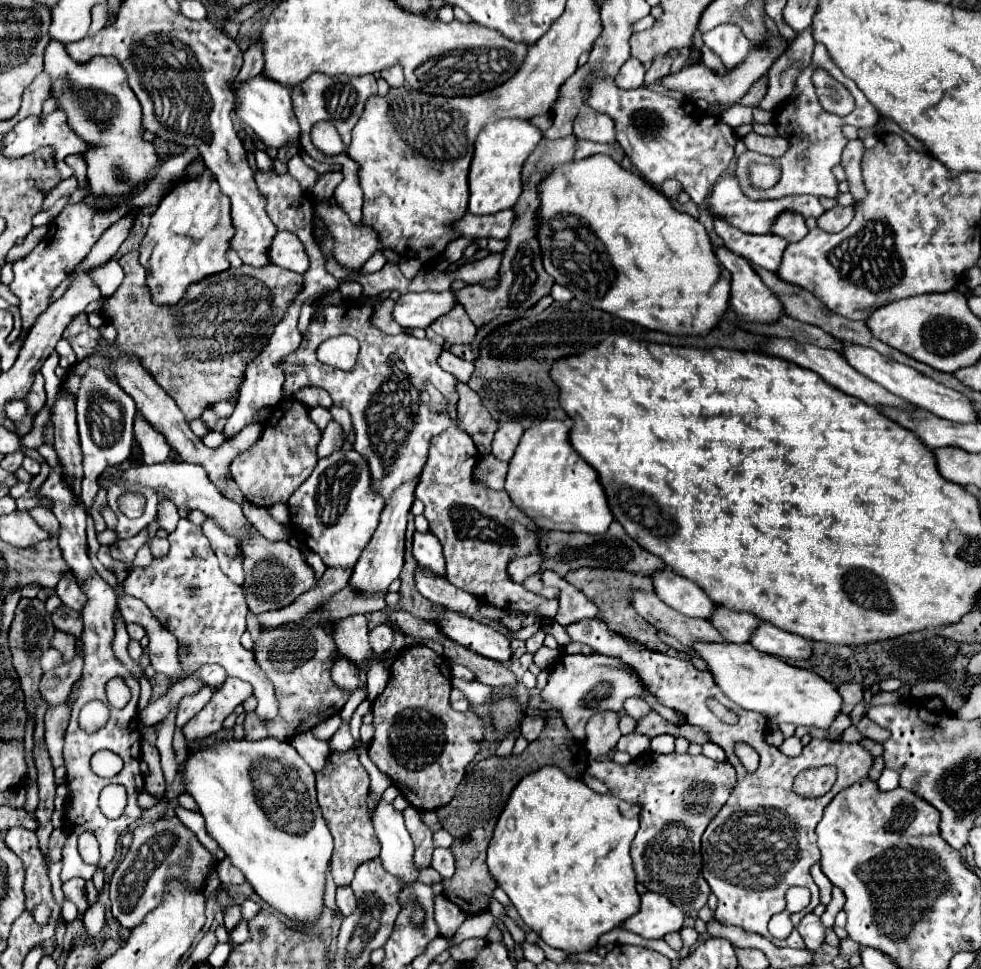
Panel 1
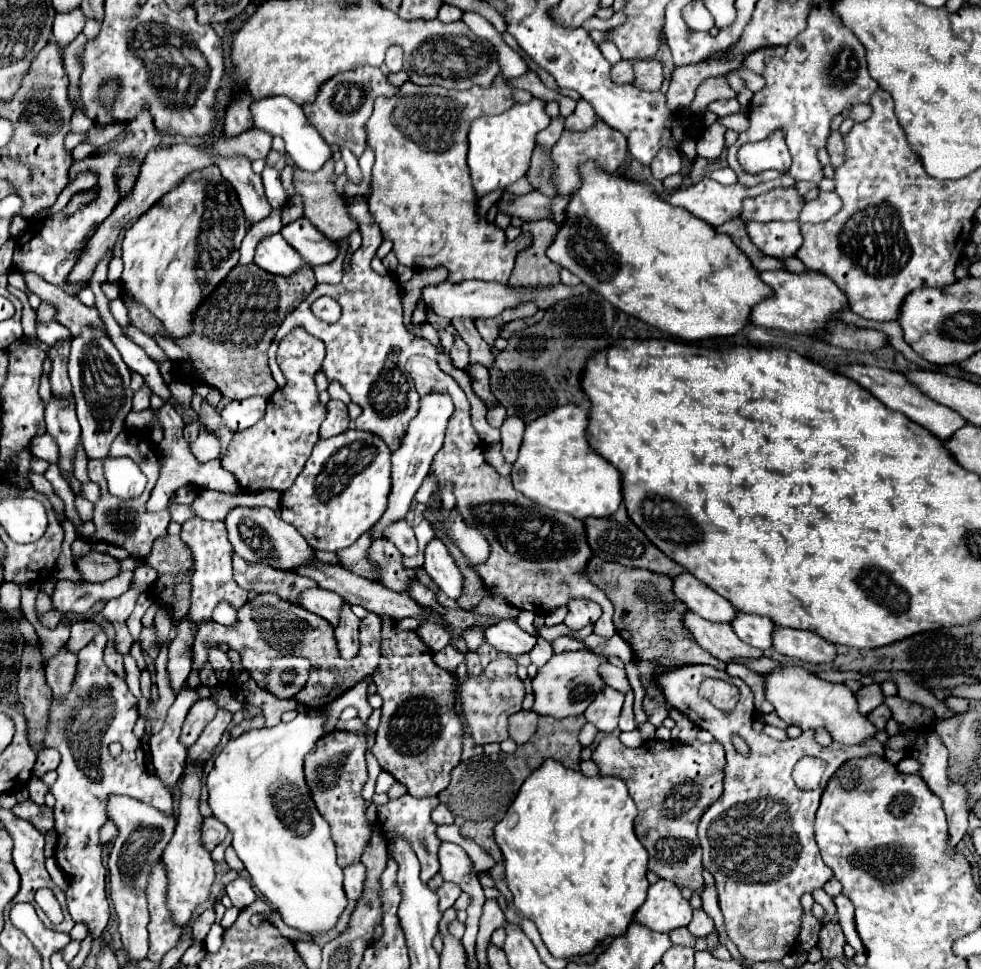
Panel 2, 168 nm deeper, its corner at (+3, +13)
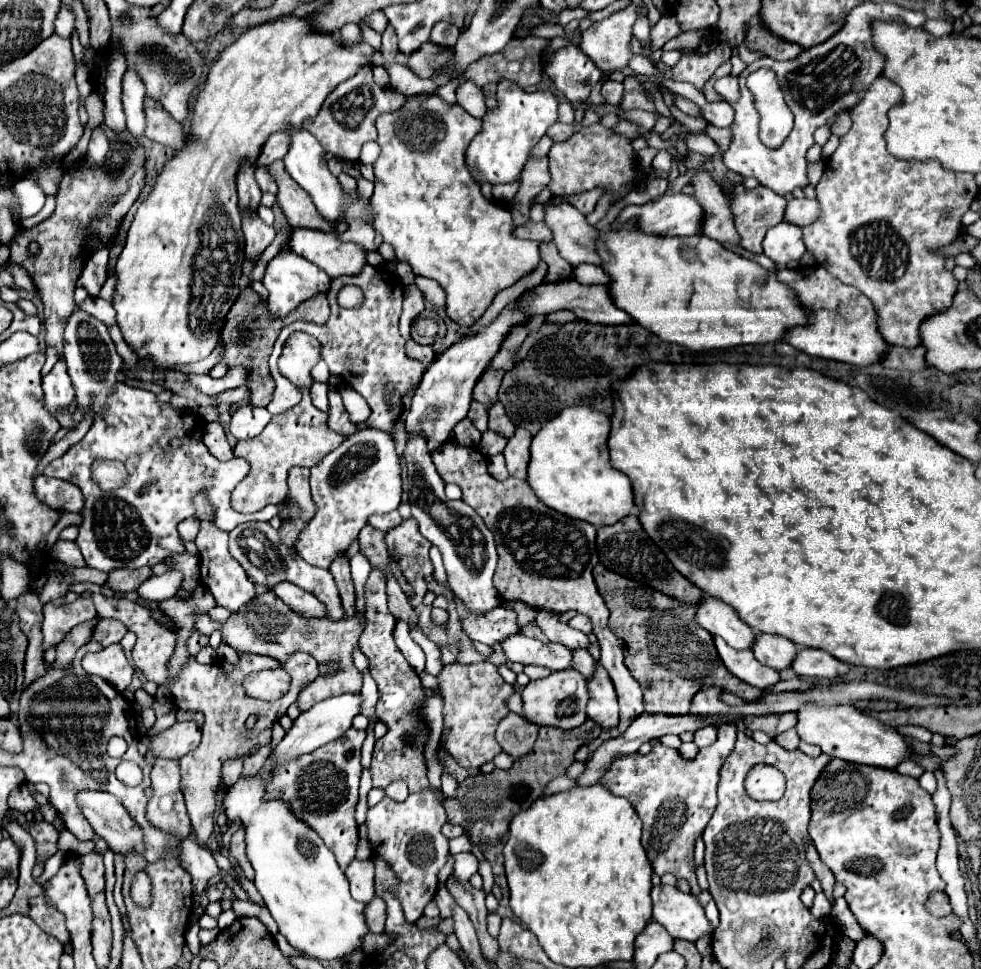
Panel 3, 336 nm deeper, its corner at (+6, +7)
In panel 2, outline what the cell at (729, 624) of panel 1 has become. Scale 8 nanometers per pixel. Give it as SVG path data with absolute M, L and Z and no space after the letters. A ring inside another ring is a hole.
M738 612L738 616L732 620L732 628L738 634L738 638L744 640L746 644L756 646L760 650L772 648L772 634L776 630L776 624L770 622L768 618Z

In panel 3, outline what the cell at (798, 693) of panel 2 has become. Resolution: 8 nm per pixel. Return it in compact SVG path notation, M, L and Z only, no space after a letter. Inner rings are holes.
M807 702L797 710L795 730L803 742L817 744L825 754L833 758L841 758L857 764L895 768L901 760L907 758L907 752L909 752L901 734L897 734L891 726L881 724L873 716L861 712L853 704L819 706L815 702Z

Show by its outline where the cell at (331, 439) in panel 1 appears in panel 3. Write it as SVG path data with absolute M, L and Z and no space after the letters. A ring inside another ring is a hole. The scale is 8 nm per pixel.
M329 392L329 428L337 434L343 434L343 436L349 436L357 430L355 424L351 424L349 416L347 416L347 410L341 402L341 396L339 392Z

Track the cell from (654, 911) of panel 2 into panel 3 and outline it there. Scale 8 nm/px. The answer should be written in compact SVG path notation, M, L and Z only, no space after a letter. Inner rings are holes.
M655 886L653 898L653 922L661 924L673 938L695 942L699 936L709 934L711 926L705 918L697 898L683 894L675 886Z

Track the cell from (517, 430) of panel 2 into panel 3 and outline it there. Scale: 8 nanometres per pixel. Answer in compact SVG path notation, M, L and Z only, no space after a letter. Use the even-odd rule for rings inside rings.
M517 428L515 434L509 438L503 456L507 462L507 470L511 476L525 478L525 468L529 464L529 440L533 436L525 428Z

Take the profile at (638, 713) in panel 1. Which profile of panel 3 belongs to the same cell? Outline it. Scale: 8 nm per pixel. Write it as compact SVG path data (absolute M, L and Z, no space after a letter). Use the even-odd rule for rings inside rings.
M575 650L575 658L571 664L575 670L581 670L585 678L593 678L597 672L597 662L591 658L587 650Z

